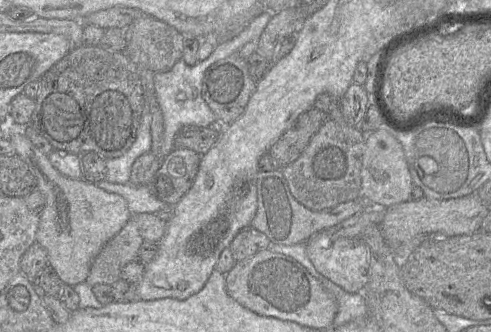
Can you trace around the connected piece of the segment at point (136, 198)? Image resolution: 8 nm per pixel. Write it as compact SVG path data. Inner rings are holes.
M104 179L96 183L99 187L121 195L132 214L156 213L167 203L155 196L145 185L135 185L130 181L125 184L112 183Z

